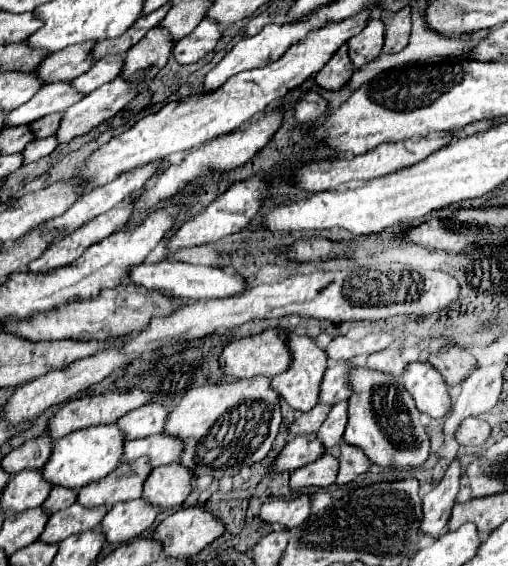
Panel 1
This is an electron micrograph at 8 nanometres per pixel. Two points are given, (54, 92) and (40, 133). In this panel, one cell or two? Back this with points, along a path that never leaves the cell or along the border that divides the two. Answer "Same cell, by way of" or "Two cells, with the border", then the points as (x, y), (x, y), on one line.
Two cells, with the border (30, 125), (31, 123), (33, 123), (33, 121), (37, 121), (37, 119), (45, 117), (45, 115), (63, 112)

